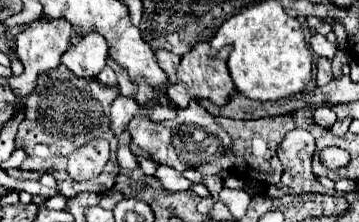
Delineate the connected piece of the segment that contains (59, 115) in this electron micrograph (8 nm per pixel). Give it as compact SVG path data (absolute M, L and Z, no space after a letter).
M60 64L54 70L48 70L46 76L48 76L46 88L36 86L36 90L32 90L32 94L26 100L26 120L20 124L20 130L16 136L16 148L24 148L28 156L20 168L38 170L38 172L52 170L52 176L56 178L58 188L64 196L76 196L84 190L90 190L88 186L92 186L90 192L104 194L106 190L100 190L100 188L108 184L108 180L112 180L118 172L116 158L112 158L106 164L104 172L96 180L92 180L90 184L86 182L86 188L80 182L74 182L64 170L66 170L66 160L70 152L84 146L86 140L106 138L112 142L114 136L108 130L108 110L112 100L120 96L120 88L100 84L96 78L88 78L88 80L78 78L76 74L72 74L72 70L66 70L64 64Z

